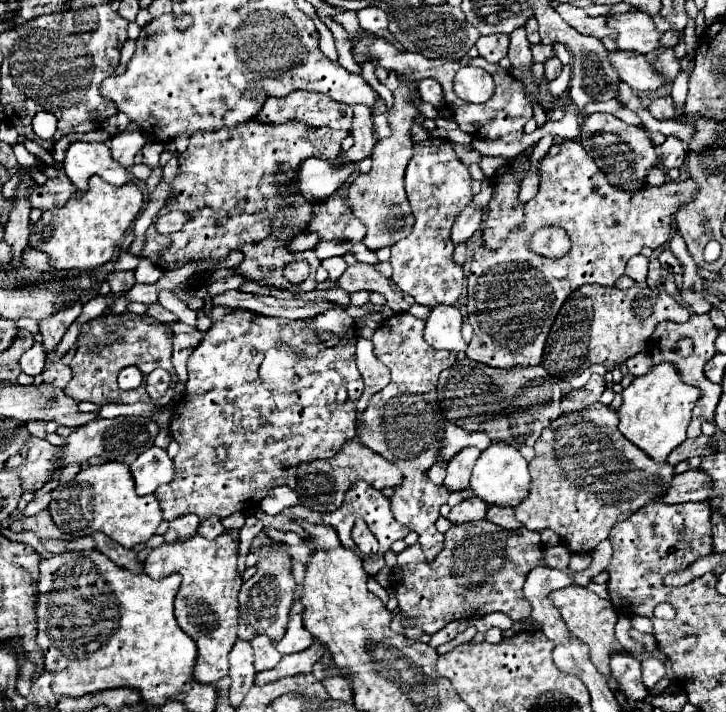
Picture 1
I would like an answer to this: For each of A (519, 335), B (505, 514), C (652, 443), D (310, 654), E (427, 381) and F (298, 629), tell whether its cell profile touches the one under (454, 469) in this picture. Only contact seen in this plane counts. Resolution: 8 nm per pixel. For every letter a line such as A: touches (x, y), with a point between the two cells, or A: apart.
A: apart
B: apart
C: apart
D: apart
E: touches (447, 487)
F: apart

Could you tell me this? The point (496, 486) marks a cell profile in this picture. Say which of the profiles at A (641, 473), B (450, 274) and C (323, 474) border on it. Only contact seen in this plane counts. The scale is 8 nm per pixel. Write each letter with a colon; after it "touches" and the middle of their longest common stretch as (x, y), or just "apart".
A: touches (529, 485)
B: apart
C: apart

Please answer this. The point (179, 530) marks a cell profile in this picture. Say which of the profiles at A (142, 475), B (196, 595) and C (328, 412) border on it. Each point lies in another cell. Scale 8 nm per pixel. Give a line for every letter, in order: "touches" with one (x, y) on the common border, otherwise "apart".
A: apart
B: touches (181, 539)
C: touches (186, 514)

